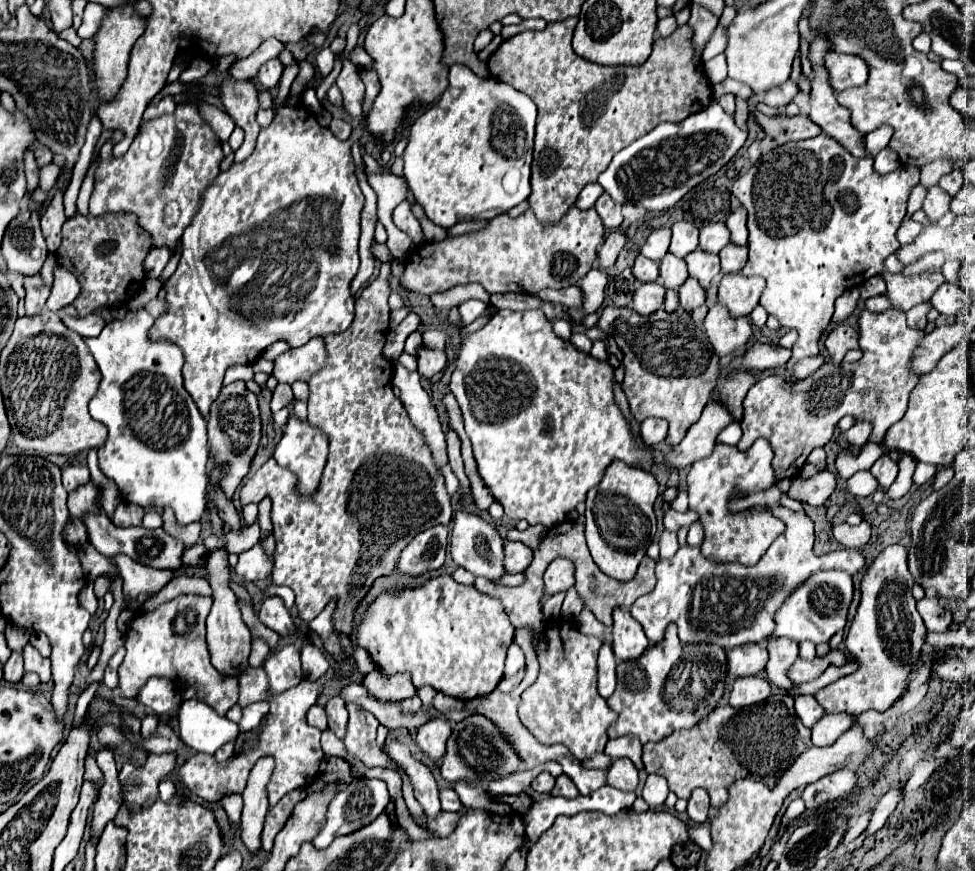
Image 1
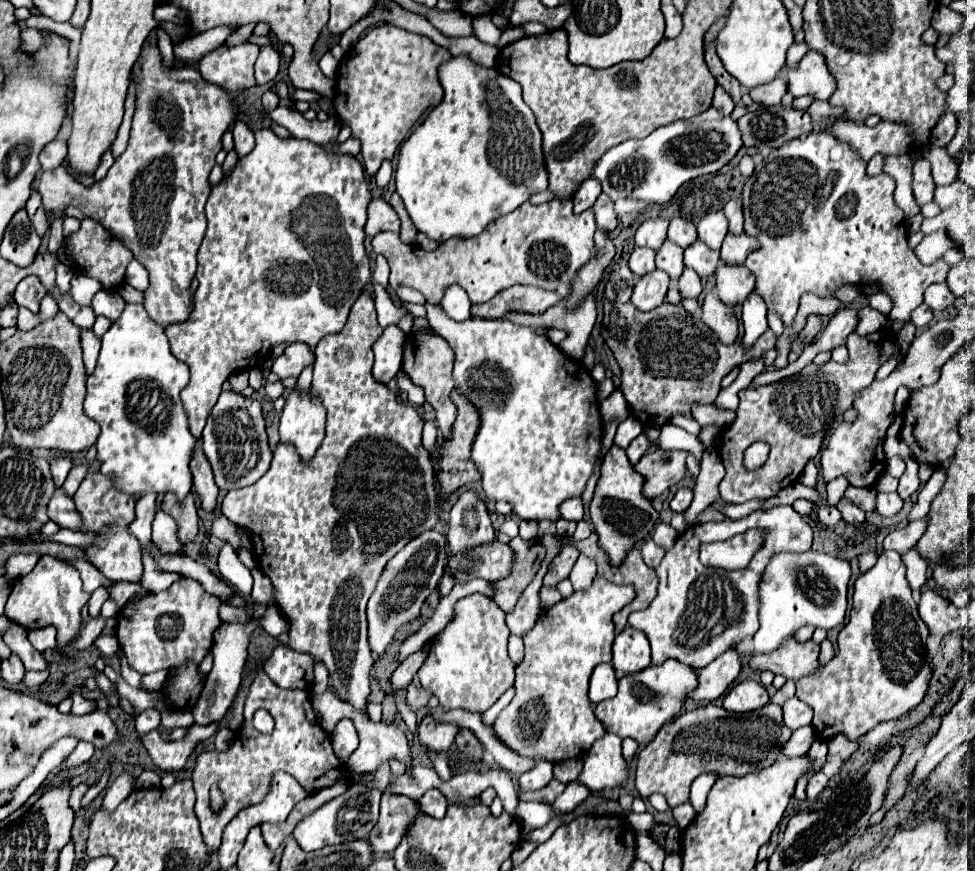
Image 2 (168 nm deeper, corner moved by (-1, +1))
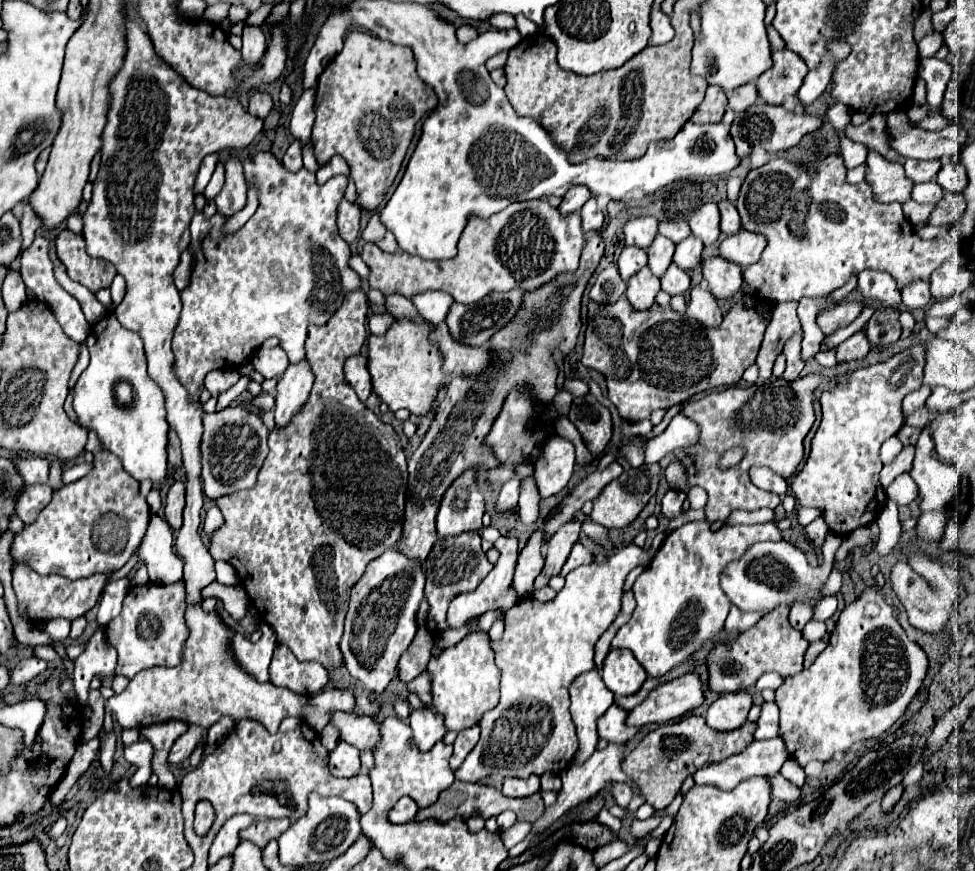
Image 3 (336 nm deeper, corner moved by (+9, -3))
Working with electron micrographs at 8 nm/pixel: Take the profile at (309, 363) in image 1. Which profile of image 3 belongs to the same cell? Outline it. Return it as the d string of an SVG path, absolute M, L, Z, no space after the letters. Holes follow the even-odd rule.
M276 346L276 348L260 348L256 356L252 356L252 364L264 378L274 378L282 376L290 362L286 352L280 346Z

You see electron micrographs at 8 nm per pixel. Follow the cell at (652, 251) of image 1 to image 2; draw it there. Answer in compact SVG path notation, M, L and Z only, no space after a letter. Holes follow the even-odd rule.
M664 218L642 222L642 226L636 230L636 236L634 236L636 246L646 246L656 252L666 240L666 228L668 228L668 220Z

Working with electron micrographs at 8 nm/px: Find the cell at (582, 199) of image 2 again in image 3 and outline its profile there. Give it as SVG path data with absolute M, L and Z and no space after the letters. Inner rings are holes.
M576 186L576 188L570 188L566 194L564 194L564 200L560 204L560 212L562 214L572 214L572 212L578 212L584 202L590 198L590 190L584 188L584 186Z

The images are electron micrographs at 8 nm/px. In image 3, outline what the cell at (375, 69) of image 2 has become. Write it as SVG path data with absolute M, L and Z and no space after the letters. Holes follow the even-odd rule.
M350 30L344 38L342 52L330 62L330 66L320 74L314 102L314 128L312 146L314 156L320 166L330 162L332 156L342 156L350 166L350 178L356 184L358 198L354 200L362 210L374 210L384 200L386 190L396 180L406 150L414 138L416 124L422 116L430 114L438 104L438 96L428 88L424 80L416 74L416 62L412 48L398 46L388 40L380 40L368 32Z

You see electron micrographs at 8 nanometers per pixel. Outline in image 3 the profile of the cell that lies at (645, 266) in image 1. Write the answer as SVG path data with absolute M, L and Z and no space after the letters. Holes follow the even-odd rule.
M624 246L618 258L618 270L620 270L622 280L628 280L644 266L646 266L646 250L636 248L636 246Z

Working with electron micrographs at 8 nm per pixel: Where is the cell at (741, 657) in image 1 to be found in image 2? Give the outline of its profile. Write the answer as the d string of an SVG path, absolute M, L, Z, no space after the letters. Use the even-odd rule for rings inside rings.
M736 648L726 650L714 662L698 672L698 688L692 692L694 700L716 700L738 678L742 670L742 656Z

